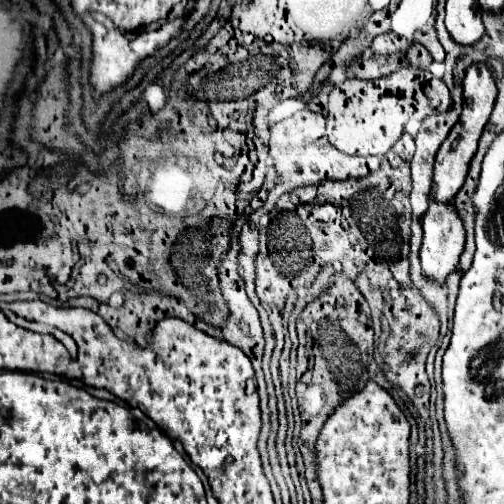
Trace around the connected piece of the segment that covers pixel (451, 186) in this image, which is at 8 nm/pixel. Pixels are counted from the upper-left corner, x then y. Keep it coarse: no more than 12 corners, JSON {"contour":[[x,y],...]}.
{"contour":[[486,64],[464,78],[464,108],[436,156],[432,198],[454,200],[496,100]]}

